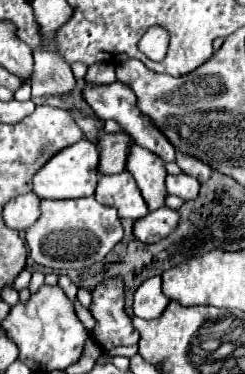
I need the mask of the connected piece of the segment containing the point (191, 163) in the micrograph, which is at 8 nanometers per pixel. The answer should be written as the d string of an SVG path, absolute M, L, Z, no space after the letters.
M179 152L179 154L177 154L177 164L179 164L179 168L181 168L185 174L197 178L199 182L207 182L207 178L209 178L209 174L211 174L211 168L209 168L205 162L201 162L201 160L197 160L195 156L191 156L191 154Z

